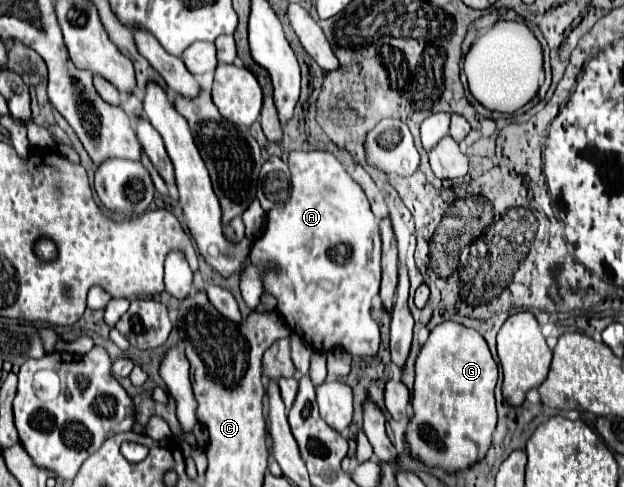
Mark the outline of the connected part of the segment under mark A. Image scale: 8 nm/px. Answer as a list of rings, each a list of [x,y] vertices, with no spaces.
[[[291,152],[291,196],[289,200],[273,208],[267,214],[267,224],[259,240],[255,240],[251,250],[253,264],[275,264],[277,272],[271,274],[265,292],[277,298],[277,312],[293,332],[297,332],[313,350],[329,352],[333,348],[343,348],[351,356],[375,356],[381,344],[381,334],[377,322],[371,318],[371,302],[379,294],[381,268],[371,260],[373,252],[373,230],[377,228],[377,218],[371,212],[369,200],[361,186],[345,172],[343,164],[329,152]]]

